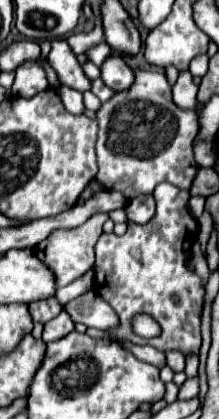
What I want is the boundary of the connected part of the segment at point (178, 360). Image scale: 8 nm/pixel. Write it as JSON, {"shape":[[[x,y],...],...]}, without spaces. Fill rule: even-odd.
{"shape":[[[171,351],[165,355],[167,355],[167,365],[173,369],[173,373],[179,373],[185,369],[185,357],[179,351]]]}

